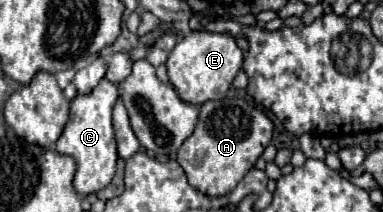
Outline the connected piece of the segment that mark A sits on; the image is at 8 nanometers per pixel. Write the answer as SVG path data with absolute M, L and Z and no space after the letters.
M224 98L204 102L194 134L180 146L178 164L188 176L188 182L208 196L228 194L244 174L256 164L272 138L272 122L250 100Z

